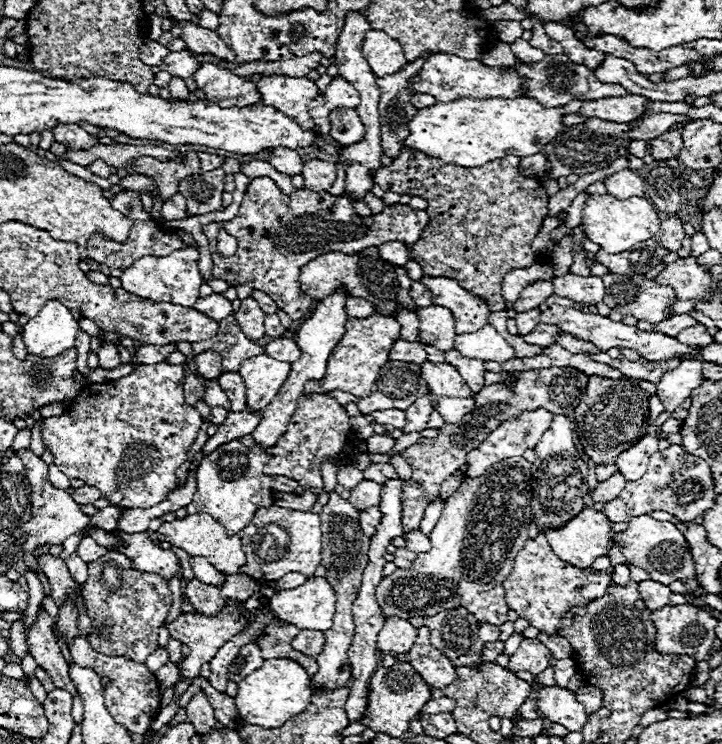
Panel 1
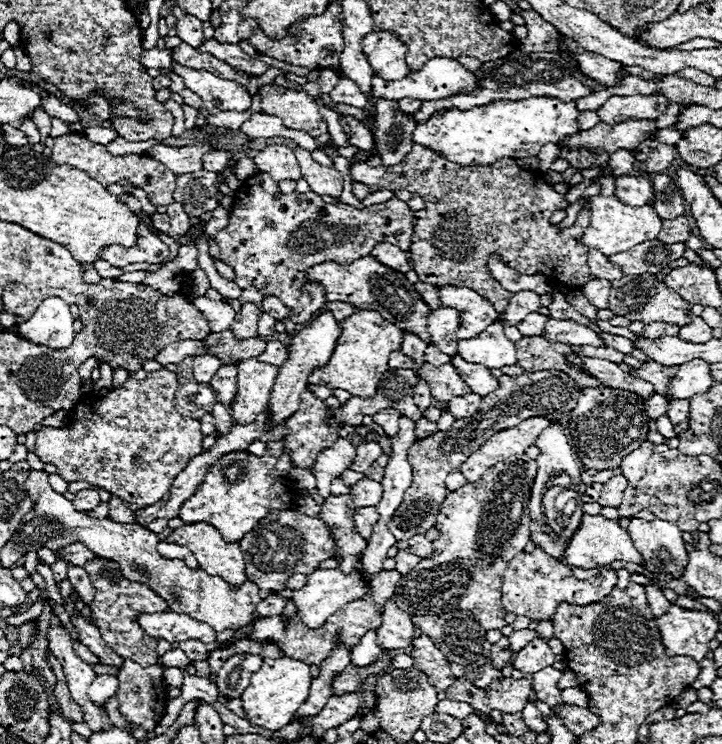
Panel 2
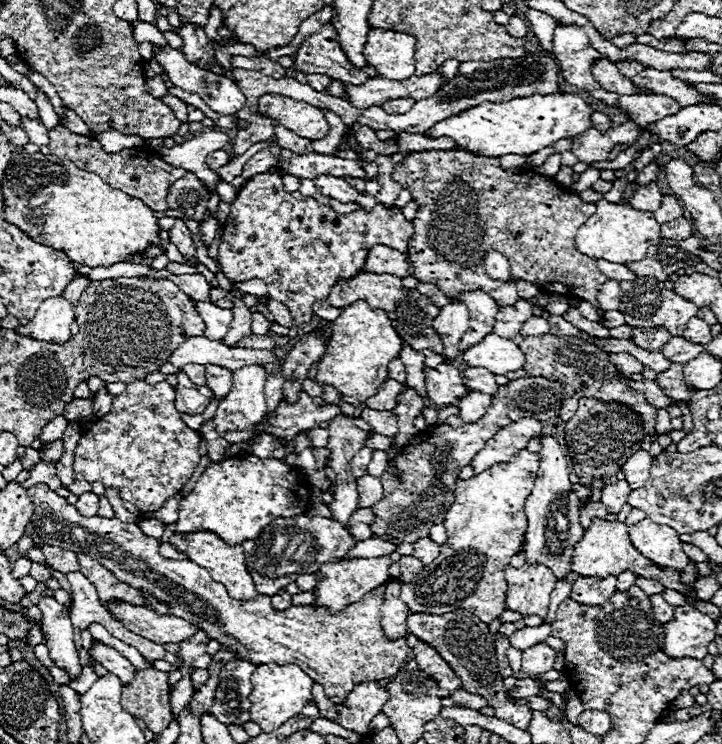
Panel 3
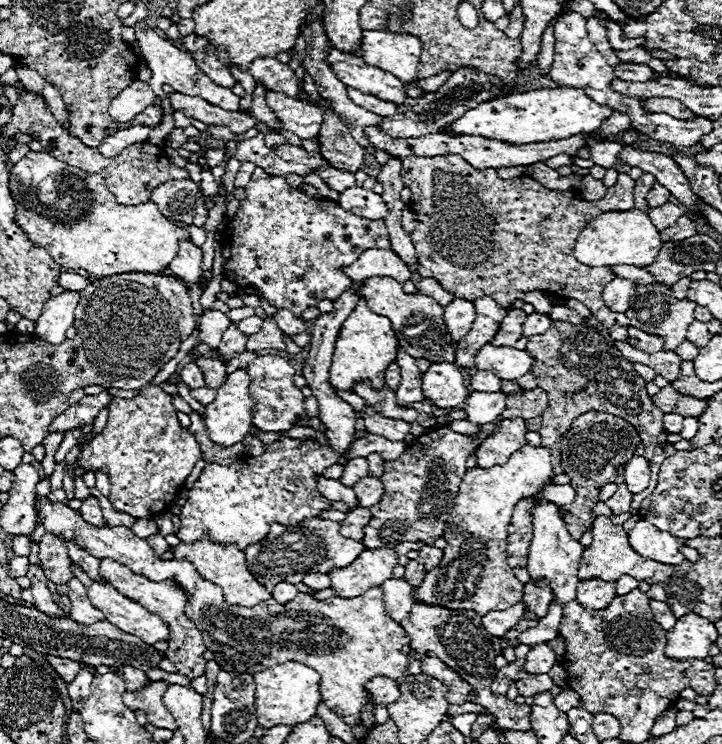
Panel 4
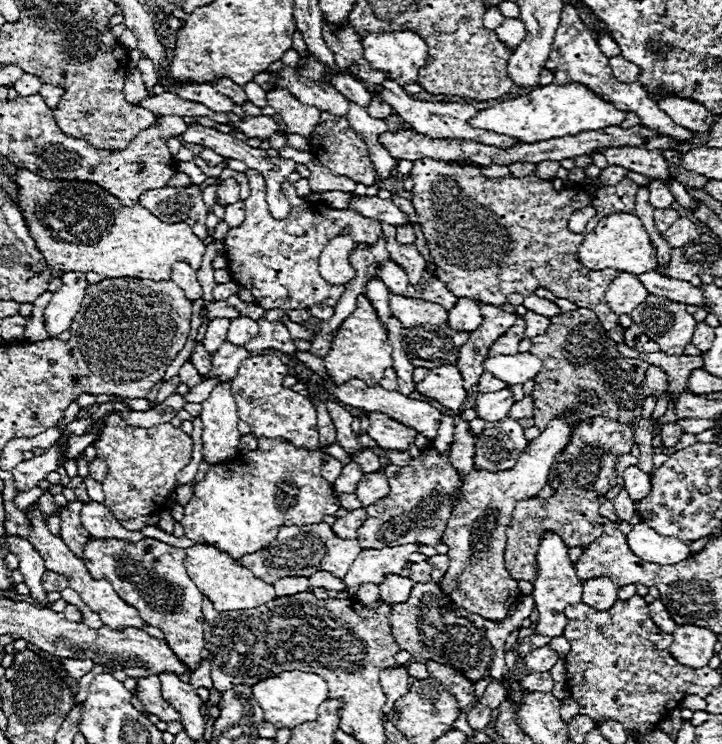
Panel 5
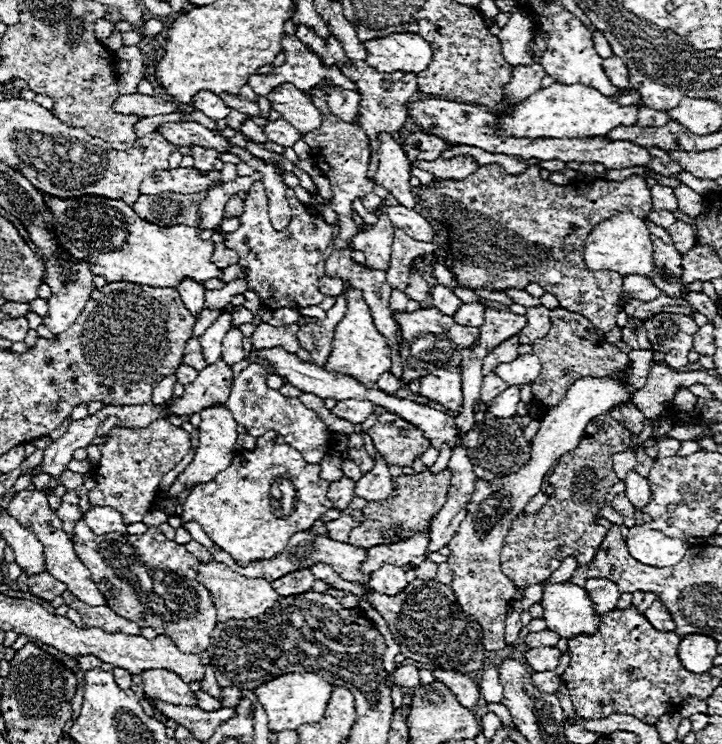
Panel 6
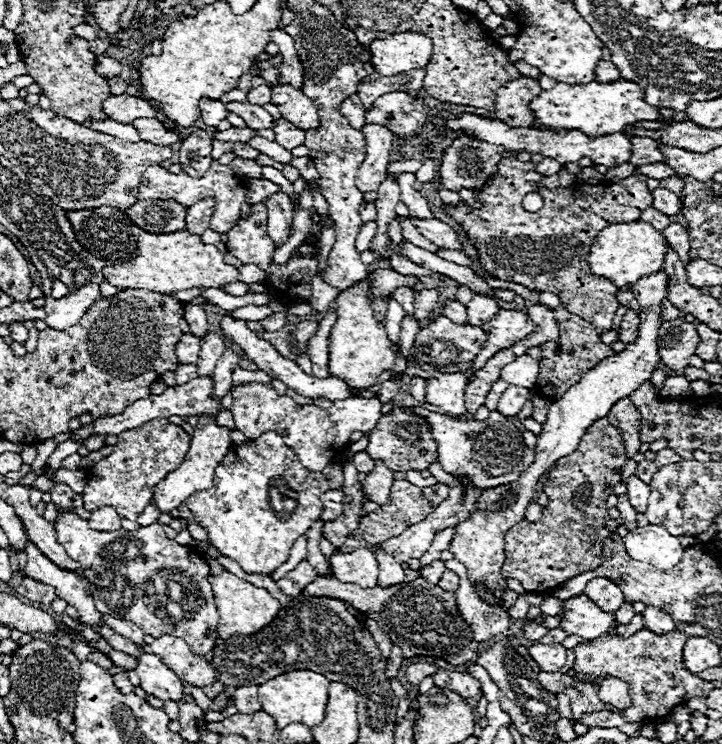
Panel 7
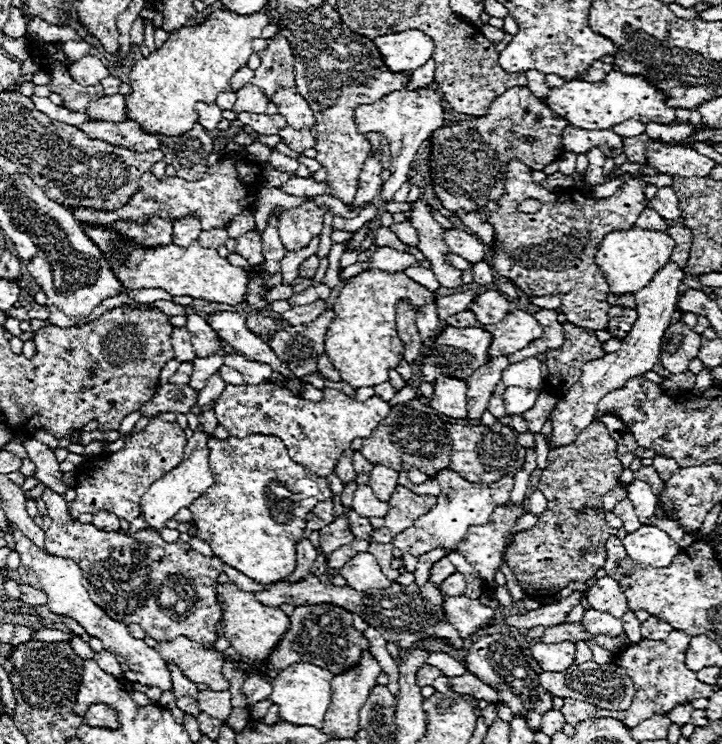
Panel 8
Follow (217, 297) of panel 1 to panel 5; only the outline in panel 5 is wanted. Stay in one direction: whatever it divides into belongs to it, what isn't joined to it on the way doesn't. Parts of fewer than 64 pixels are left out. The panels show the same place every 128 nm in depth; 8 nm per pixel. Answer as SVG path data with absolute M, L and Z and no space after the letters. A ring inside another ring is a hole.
M216 318L208 324L204 340L202 340L208 354L214 354L220 348L220 344L226 340L228 326L230 326L230 318Z

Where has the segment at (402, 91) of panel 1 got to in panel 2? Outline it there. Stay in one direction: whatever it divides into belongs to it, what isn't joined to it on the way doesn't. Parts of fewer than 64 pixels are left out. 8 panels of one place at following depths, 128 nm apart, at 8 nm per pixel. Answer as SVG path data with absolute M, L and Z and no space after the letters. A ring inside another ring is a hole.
M378 102L374 118L374 140L376 152L382 166L394 166L412 150L412 132L416 124L410 122L408 114L402 114L396 102Z

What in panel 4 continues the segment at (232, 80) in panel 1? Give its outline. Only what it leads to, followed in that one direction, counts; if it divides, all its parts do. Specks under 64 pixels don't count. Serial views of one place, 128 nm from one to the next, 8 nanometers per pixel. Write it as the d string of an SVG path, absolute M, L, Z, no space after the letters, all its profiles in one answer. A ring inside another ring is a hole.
M138 20L134 24L134 32L136 32L136 40L138 40L138 46L140 46L140 54L142 58L146 60L146 66L152 70L152 78L148 80L148 86L156 92L156 94L162 94L162 84L168 84L172 90L180 92L180 94L186 94L186 96L200 96L204 98L206 102L214 104L214 106L222 106L224 110L238 110L238 102L240 98L232 92L232 90L226 90L222 86L216 86L206 74L202 74L192 56L188 52L182 52L180 48L172 46L170 42L166 42L164 38L160 38L156 34L154 28L148 26L146 20Z

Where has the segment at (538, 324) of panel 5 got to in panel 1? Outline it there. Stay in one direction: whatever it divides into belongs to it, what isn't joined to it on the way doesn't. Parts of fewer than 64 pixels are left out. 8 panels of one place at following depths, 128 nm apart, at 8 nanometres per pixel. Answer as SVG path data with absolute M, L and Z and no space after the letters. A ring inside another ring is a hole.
M530 310L526 314L516 314L516 326L518 326L518 334L530 334L536 326L540 324L540 310Z

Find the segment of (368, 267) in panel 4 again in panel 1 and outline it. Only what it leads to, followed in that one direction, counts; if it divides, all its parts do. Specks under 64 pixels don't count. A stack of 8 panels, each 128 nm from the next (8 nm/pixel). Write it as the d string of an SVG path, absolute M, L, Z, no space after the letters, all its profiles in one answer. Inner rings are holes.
M386 242L386 244L378 246L378 252L386 262L390 262L394 266L402 266L404 268L408 264L408 260L410 260L408 246L402 244L402 242Z

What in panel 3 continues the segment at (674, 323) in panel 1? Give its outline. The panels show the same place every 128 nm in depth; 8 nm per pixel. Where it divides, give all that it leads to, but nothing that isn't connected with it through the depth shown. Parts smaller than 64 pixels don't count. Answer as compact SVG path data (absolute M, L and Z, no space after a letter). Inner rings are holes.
M634 328L632 330L632 342L642 348L642 350L648 350L648 352L658 352L662 350L662 346L670 340L670 332L668 330L662 330L660 328Z

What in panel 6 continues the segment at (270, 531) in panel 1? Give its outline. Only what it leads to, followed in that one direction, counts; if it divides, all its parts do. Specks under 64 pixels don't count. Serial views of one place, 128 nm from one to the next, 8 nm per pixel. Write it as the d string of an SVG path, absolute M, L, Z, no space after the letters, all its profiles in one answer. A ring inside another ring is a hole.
M302 532L302 534L294 534L294 538L290 538L290 552L286 550L286 552L278 554L278 558L270 558L270 560L262 560L262 562L252 562L252 564L246 566L246 568L242 568L242 566L238 566L234 560L230 560L228 566L230 566L234 572L238 572L238 574L242 574L242 576L246 576L246 578L266 578L268 582L274 582L274 580L282 578L282 576L288 574L288 572L302 570L302 568L310 568L310 566L314 566L314 564L318 564L318 562L324 562L324 564L332 566L334 572L336 572L340 578L344 578L344 580L348 580L348 582L360 582L360 584L366 586L368 580L370 580L370 574L362 574L362 572L358 570L364 560L366 560L366 550L364 550L364 548L350 546L350 544L344 544L344 542L334 542L334 540L330 540L330 538L314 536L314 534L310 534L310 532Z

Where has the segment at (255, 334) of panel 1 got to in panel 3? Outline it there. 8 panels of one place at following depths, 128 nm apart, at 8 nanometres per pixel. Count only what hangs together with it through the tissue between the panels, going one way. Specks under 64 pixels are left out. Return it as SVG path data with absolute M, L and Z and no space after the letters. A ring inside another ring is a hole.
M208 214L208 216L204 218L204 222L200 224L200 228L202 228L202 240L204 240L204 244L206 244L206 246L214 240L216 230L218 230L218 224L220 224L220 222L218 222L212 214ZM234 298L234 318L232 318L230 330L226 332L226 338L224 338L226 346L236 346L242 338L252 334L250 318L252 318L252 312L242 304L242 300Z

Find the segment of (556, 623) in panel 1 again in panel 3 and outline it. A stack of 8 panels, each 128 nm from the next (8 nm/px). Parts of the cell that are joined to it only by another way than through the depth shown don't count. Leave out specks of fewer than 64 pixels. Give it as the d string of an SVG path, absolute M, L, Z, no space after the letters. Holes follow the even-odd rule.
M524 564L522 568L508 566L506 580L510 582L510 590L506 594L506 608L508 610L520 612L522 616L536 615L540 618L546 616L549 609L549 595L557 582L556 577L548 567L542 566L542 564L534 564L534 566ZM578 578L572 586L572 600L586 606L602 606L616 592L616 578Z

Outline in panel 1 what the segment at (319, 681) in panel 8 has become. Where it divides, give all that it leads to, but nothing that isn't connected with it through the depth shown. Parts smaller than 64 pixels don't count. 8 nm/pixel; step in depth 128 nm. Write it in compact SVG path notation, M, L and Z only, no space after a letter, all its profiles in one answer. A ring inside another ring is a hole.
M272 658L264 660L262 668L254 670L238 684L238 696L234 698L234 704L244 722L262 728L278 728L292 716L306 710L310 698L312 698L312 688L306 670L290 658Z

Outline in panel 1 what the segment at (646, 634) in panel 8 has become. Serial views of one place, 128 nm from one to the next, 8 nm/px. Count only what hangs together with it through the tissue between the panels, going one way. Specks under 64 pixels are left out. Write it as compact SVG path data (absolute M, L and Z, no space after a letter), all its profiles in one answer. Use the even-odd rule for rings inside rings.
M644 580L644 582L638 582L638 592L642 594L646 606L654 612L654 610L660 610L662 606L668 604L668 598L670 598L670 588L660 584L660 582L654 582L654 580Z

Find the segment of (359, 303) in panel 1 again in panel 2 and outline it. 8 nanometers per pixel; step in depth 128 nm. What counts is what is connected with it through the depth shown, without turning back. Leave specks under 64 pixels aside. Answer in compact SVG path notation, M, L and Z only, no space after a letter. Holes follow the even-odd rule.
M326 302L324 304L324 310L332 312L334 318L340 322L340 320L344 320L346 316L350 316L354 312L354 306L348 304L348 302Z

